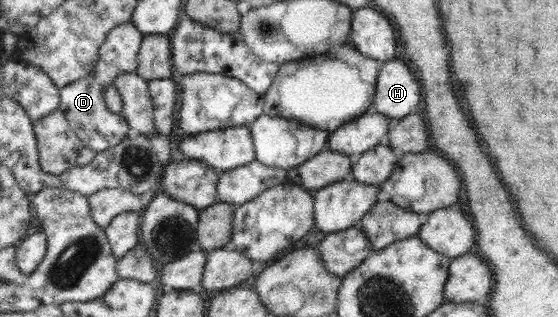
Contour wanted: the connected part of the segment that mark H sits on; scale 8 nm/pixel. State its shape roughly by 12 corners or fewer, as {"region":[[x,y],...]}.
{"region":[[402,62],[379,68],[371,110],[416,113],[420,83]]}

